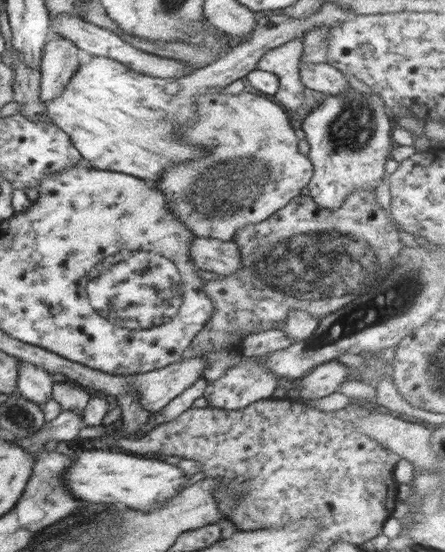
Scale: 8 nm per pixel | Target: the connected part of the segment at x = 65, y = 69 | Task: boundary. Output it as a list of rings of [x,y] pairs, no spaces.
[[[50,38],[44,46],[40,76],[40,99],[50,102],[60,98],[68,80],[76,74],[80,64],[77,58],[78,48],[70,40]]]

